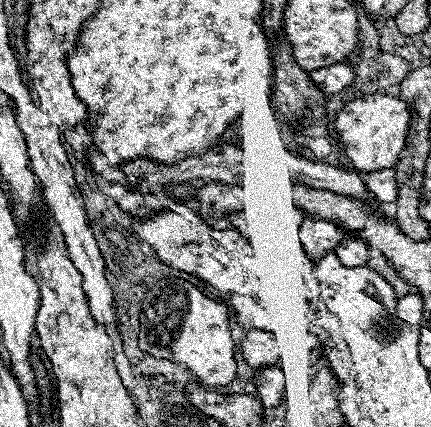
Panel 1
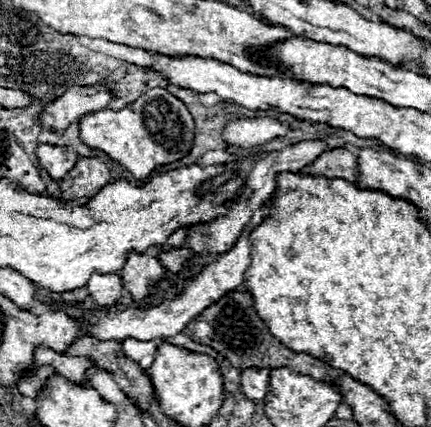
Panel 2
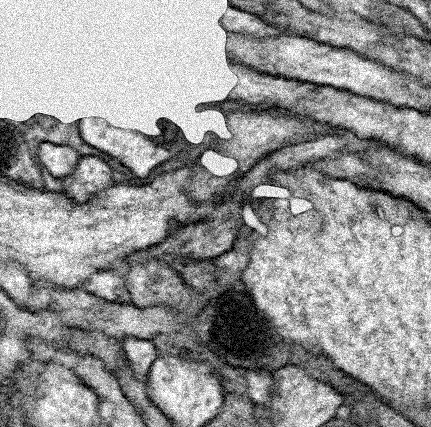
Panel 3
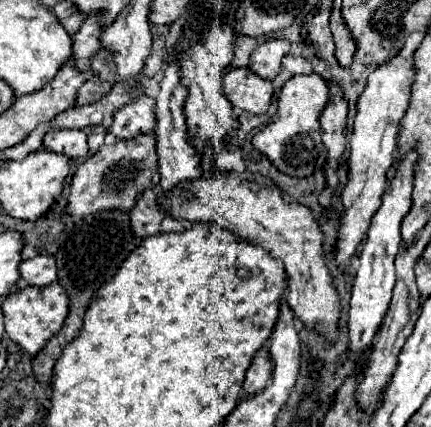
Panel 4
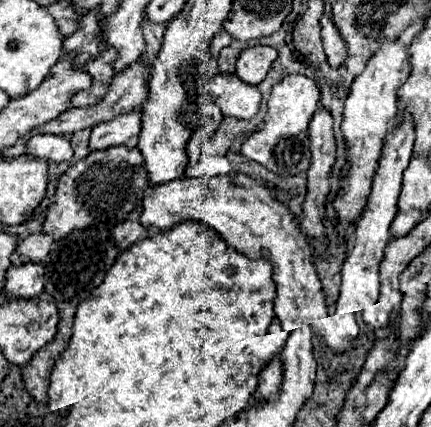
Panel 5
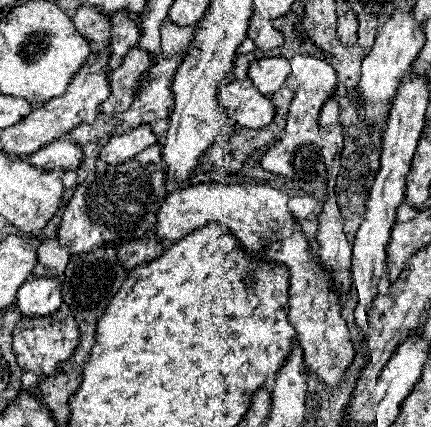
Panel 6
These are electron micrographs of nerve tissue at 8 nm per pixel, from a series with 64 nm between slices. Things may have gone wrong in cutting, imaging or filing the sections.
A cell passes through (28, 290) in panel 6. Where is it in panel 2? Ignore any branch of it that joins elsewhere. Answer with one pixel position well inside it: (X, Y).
(255, 382)

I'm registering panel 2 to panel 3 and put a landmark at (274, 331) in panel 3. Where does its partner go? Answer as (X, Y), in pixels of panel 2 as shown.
(275, 331)

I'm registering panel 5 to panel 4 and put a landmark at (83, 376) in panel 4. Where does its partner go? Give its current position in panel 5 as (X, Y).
(70, 381)

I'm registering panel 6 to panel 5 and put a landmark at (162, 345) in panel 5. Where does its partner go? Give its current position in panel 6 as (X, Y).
(179, 354)

